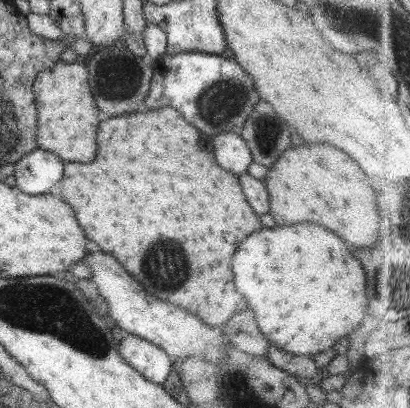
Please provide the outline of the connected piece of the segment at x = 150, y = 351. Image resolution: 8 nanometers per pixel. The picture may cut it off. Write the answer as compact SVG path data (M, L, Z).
M135 334L124 337L117 348L122 359L152 383L163 384L174 370L171 356Z

